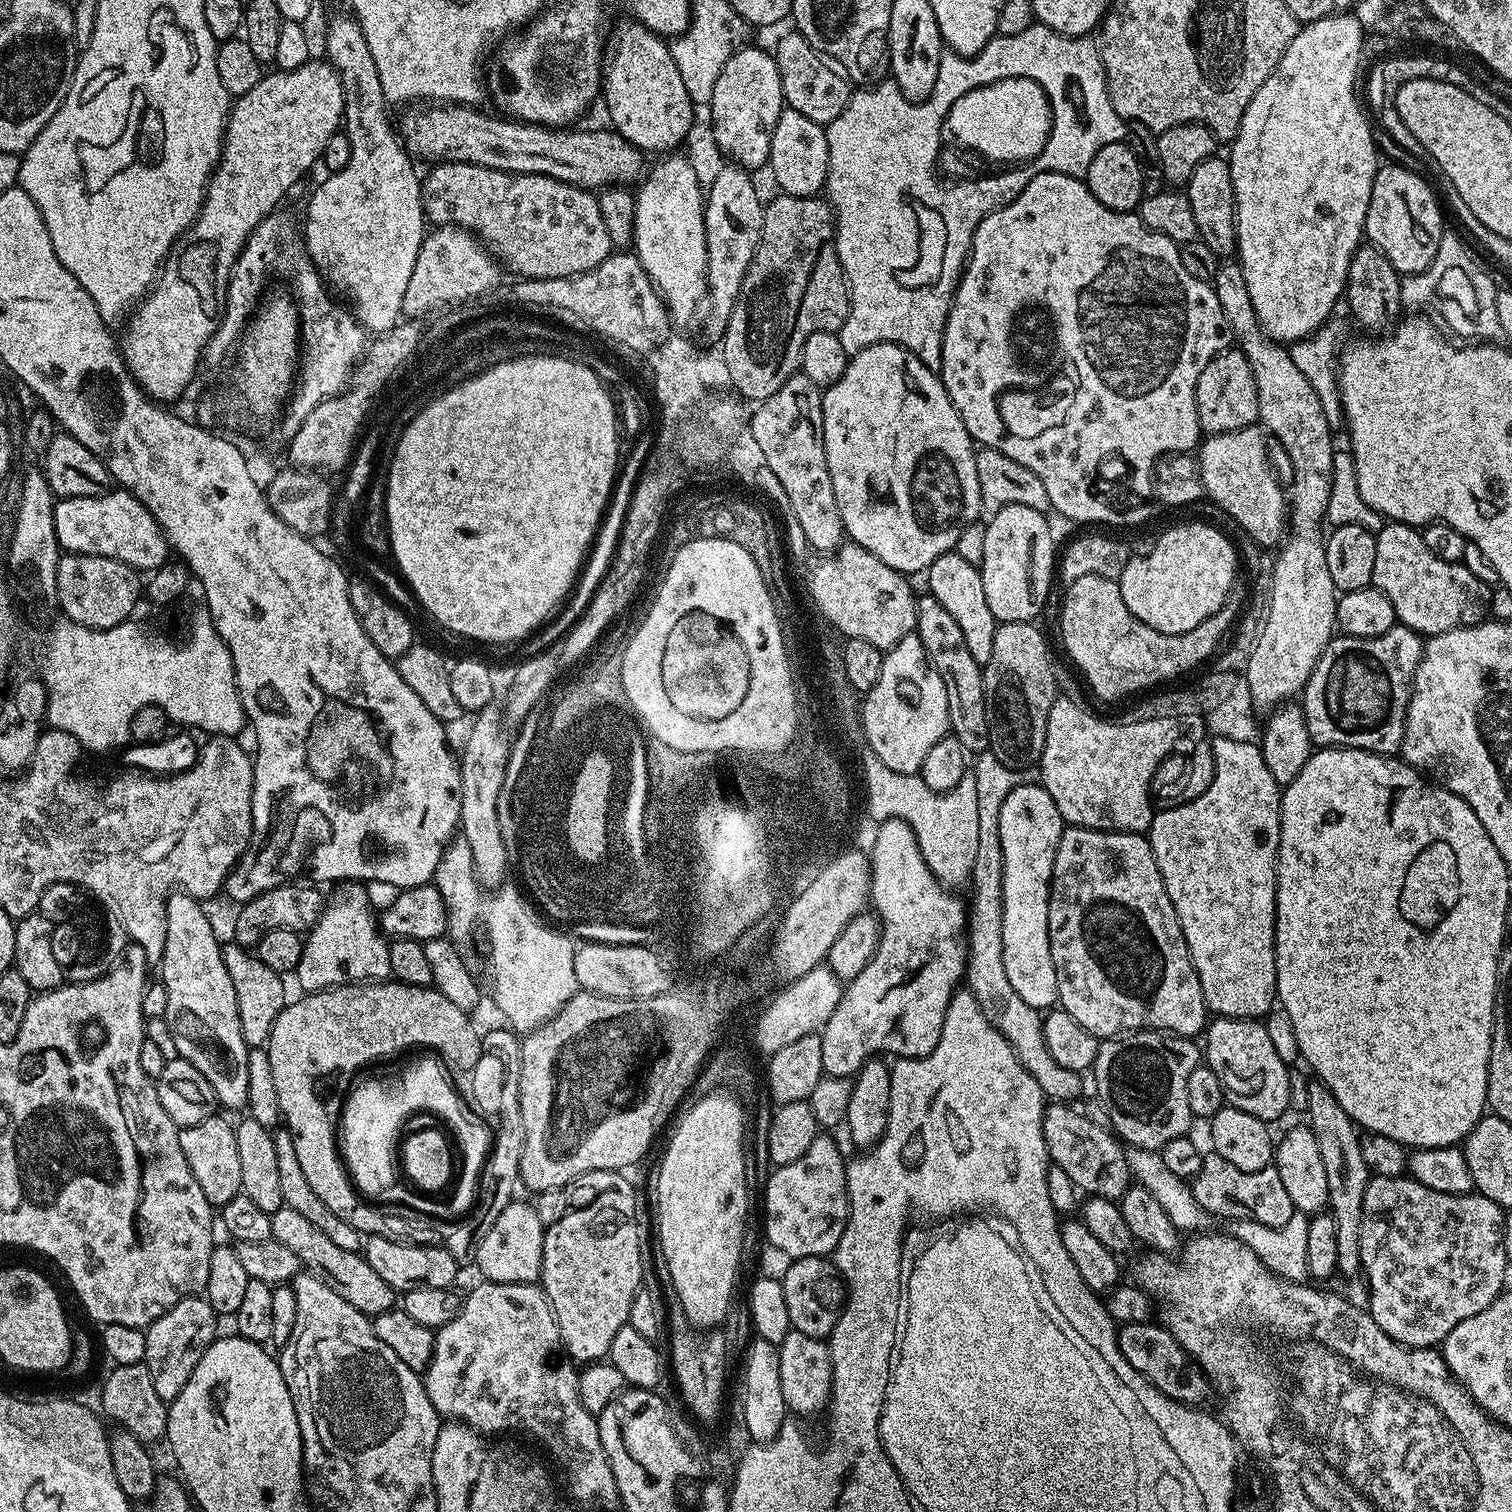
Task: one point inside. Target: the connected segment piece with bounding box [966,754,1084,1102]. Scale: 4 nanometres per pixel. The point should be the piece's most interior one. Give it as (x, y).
(1022, 1026)

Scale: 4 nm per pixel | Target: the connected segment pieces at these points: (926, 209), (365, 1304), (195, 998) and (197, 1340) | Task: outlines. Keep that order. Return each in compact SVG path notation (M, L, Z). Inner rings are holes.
M1034 22L1026 30L1022 30L1022 34L993 36L992 41L976 56L959 56L957 52L953 51L941 55L938 66L938 82L934 82L934 90L919 103L907 100L900 87L896 85L896 81L891 78L885 78L871 86L857 87L849 95L848 105L842 110L842 114L838 114L838 118L834 118L834 122L830 122L826 126L826 131L828 133L828 149L830 150L826 199L836 214L836 253L844 271L844 278L848 281L848 317L838 333L842 346L849 354L855 354L871 344L896 344L900 348L914 353L928 368L936 370L940 367L948 305L956 285L960 282L960 274L964 270L968 254L972 251L972 241L968 239L968 228L972 228L972 224L968 224L968 220L972 220L972 216L968 216L968 212L976 212L976 204L980 204L980 212L984 212L984 208L992 208L992 204L996 204L996 200L1000 200L1000 196L1004 196L1004 192L1021 192L1039 172L1064 172L1068 176L1083 177L1088 171L1090 162L1094 162L1094 154L1098 154L1098 150L1102 146L1118 144L1125 139L1126 121L1114 110L1108 97L1108 79L1104 76L1104 64L1100 61L1100 49L1097 41L1088 36L1064 36L1060 32L1050 30L1045 24ZM1008 74L1034 76L1038 80L1038 88L1042 90L1042 94L1048 102L1048 108L1050 108L1048 130L1050 134L1046 142L1044 156L1032 164L1032 170L1008 174L1008 184L1000 184L1000 188L957 188L954 182L946 182L940 188L942 184L936 184L936 180L932 180L932 156L936 156L936 128L940 124L942 114L948 112L948 108L952 106L952 100L958 94L974 92L982 82L992 82L992 78L1000 78L1000 76L1008 76Z
M282 1207L278 1211L271 1213L272 1217L272 1239L282 1242L282 1246L287 1246L293 1254L298 1254L301 1265L312 1275L317 1276L338 1298L346 1298L350 1306L354 1306L358 1311L363 1312L369 1318L381 1316L383 1312L393 1311L398 1294L387 1284L374 1274L374 1270L364 1261L360 1252L342 1250L322 1230L317 1230L303 1214L298 1214L298 1210L290 1210Z
M179 890L173 891L166 902L166 942L164 943L164 957L160 959L158 965L159 979L166 986L166 1014L163 1018L170 1026L170 1034L174 1034L177 1057L190 1062L190 1066L194 1066L194 1070L199 1070L204 1075L206 1082L210 1082L210 1086L214 1086L217 1101L223 1107L225 1104L228 1108L243 1109L248 1102L248 1087L250 1086L250 1078L246 1075L246 1058L248 1057L249 1046L242 1038L242 1022L238 1022L238 998L234 998L234 982L230 982L230 974L226 970L222 940L216 937L216 932L212 929L212 920L204 913L204 907L205 905L197 900L195 896L189 896L187 892Z
M197 1294L178 1302L170 1310L166 1310L162 1318L148 1325L144 1333L146 1354L143 1363L150 1370L150 1378L154 1378L154 1390L158 1390L158 1398L166 1402L178 1398L190 1374L194 1374L198 1358L202 1358L212 1341L217 1339L216 1323L218 1317L210 1302L203 1295Z

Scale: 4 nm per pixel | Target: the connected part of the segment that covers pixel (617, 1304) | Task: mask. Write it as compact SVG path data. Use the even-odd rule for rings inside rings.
M588 1172L581 1176L579 1187L601 1188L601 1192L581 1208L569 1207L558 1222L547 1225L544 1234L538 1284L552 1305L563 1351L576 1362L600 1362L607 1357L614 1334L628 1323L630 1306L646 1276L644 1256L640 1253L640 1224L636 1221L636 1192L624 1176L627 1175L620 1172Z

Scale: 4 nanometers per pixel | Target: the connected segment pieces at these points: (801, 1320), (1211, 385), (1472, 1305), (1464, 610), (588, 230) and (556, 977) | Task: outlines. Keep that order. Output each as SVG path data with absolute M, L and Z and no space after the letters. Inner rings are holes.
M822 1256L794 1260L787 1266L789 1268L782 1275L782 1283L786 1294L786 1310L790 1314L793 1329L824 1340L832 1335L834 1326L844 1311L846 1285L837 1272L835 1263Z
M1229 346L1210 362L1206 362L1206 370L1198 374L1196 409L1201 433L1208 436L1241 432L1243 428L1253 427L1259 421L1258 386L1254 382L1250 362L1239 347Z
M1373 1175L1366 1186L1366 1198L1362 1198L1362 1276L1368 1279L1367 1311L1371 1312L1374 1322L1394 1342L1406 1348L1436 1348L1443 1345L1446 1334L1458 1326L1458 1322L1466 1322L1466 1318L1474 1318L1474 1314L1482 1314L1490 1302L1494 1302L1505 1291L1504 1279L1508 1276L1510 1262L1504 1249L1504 1214L1505 1209L1495 1204L1490 1198L1479 1194L1442 1194L1442 1190L1430 1190L1430 1186L1422 1186L1422 1182L1413 1180L1407 1175L1378 1176Z
M1388 522L1382 531L1376 533L1372 587L1390 598L1390 606L1394 606L1394 614L1399 623L1419 632L1424 638L1455 628L1473 628L1475 624L1483 624L1490 616L1493 589L1489 584L1474 578L1474 574L1470 574L1470 570L1462 562L1442 562L1442 558L1437 558L1427 548L1423 535L1410 524Z
M440 162L429 168L432 169L428 177L423 177L420 186L425 217L436 226L454 224L458 228L467 228L507 271L509 268L517 272L517 277L553 280L581 276L594 270L594 266L601 264L614 251L610 234L606 234L606 226L602 223L602 210L598 210L596 196L591 191L549 176L503 172L473 164Z
M463 838L455 839L445 848L439 865L435 868L432 883L440 891L440 901L446 906L447 935L453 941L461 942L460 940L466 939L471 934L472 928L478 927L479 924L484 927L484 936L488 939L488 972L492 975L492 1000L496 1003L497 1010L509 1020L505 1021L517 1033L527 1034L535 1028L542 1027L547 1020L553 1020L578 990L574 974L576 950L573 941L563 931L560 933L547 928L540 921L541 913L533 907L529 897L523 892L524 897L511 882L497 887L491 894L485 891L480 881L476 879L473 855L469 844Z

